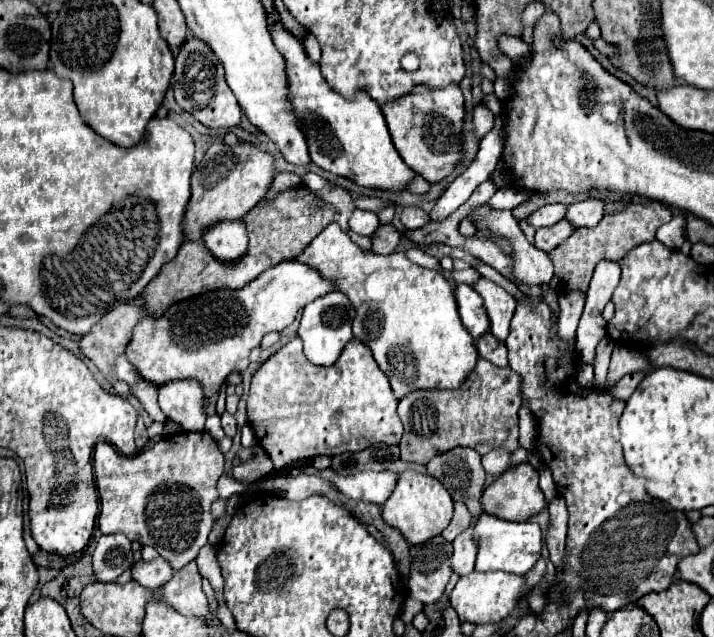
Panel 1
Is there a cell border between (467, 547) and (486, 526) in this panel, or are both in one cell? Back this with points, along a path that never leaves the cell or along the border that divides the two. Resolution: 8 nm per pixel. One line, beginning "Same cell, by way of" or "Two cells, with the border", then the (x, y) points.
Two cells, with the border (475, 569), (478, 545), (477, 542), (472, 538), (472, 532), (477, 522), (477, 516)

